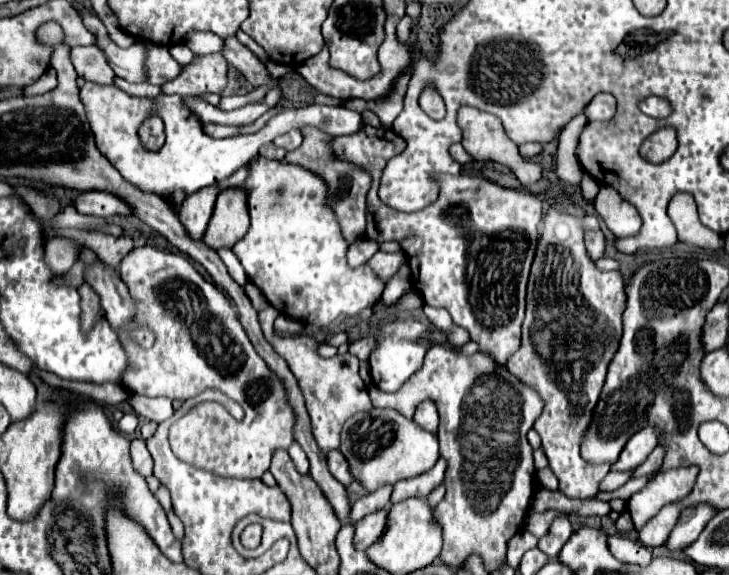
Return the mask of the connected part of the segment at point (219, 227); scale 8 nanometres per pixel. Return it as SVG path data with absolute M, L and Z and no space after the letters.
M228 188L218 194L204 240L214 250L232 248L246 234L248 226L250 216L246 208L246 192L238 188Z

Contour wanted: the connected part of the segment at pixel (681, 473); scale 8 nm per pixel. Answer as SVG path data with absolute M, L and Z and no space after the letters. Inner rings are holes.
M688 466L658 474L652 482L648 482L640 492L636 492L628 500L628 510L632 514L634 526L642 528L650 518L660 512L664 504L688 496L696 484L696 476L698 468Z

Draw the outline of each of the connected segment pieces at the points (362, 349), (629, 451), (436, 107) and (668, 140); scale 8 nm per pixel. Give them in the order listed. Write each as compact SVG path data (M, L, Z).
M362 336L362 338L358 338L350 344L350 352L354 356L358 356L360 360L366 360L372 348L374 348L374 338L372 336Z
M644 428L640 430L638 434L634 434L628 444L624 446L620 458L612 464L610 470L634 470L638 468L646 458L648 454L656 448L658 444L658 434L654 432L654 428Z
M431 84L424 88L424 92L420 94L419 105L430 118L440 120L446 115L444 100Z
M660 128L646 138L640 148L640 156L648 162L664 162L676 152L676 132L674 128Z

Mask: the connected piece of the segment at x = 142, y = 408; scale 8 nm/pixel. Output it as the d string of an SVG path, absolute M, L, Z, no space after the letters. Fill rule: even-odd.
M134 394L128 398L128 402L138 414L142 414L144 418L158 422L158 424L168 420L174 414L170 398L144 398L144 396Z

